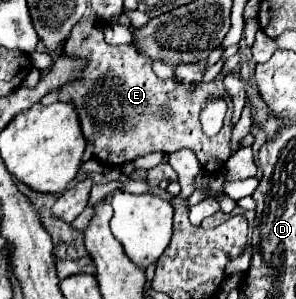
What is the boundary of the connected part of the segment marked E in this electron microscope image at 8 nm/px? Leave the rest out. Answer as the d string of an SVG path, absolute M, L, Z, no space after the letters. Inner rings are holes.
M89 16L89 21L76 25L71 38L63 50L63 54L73 58L89 60L89 66L79 82L71 82L61 90L47 94L41 102L71 102L77 110L81 130L87 142L93 144L93 156L107 166L123 166L125 162L133 162L139 156L151 152L173 154L177 150L189 148L195 152L201 168L207 174L217 174L223 164L233 156L231 150L231 114L233 106L229 106L229 114L225 118L225 126L213 138L207 138L201 130L199 112L205 106L205 100L211 92L225 96L223 72L217 74L211 82L185 84L177 78L161 80L151 70L151 58L139 54L137 46L121 44L111 46L105 42L103 26L98 26L97 16Z

